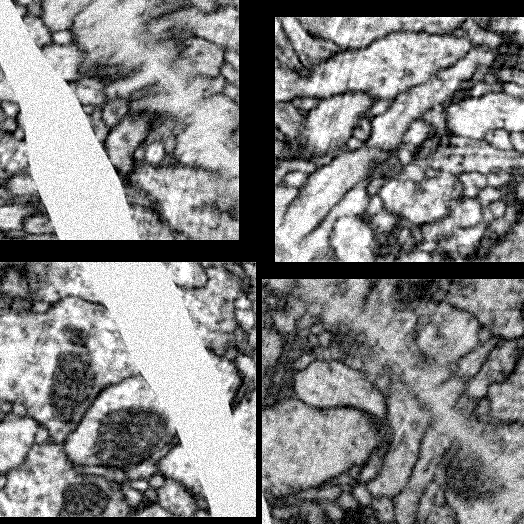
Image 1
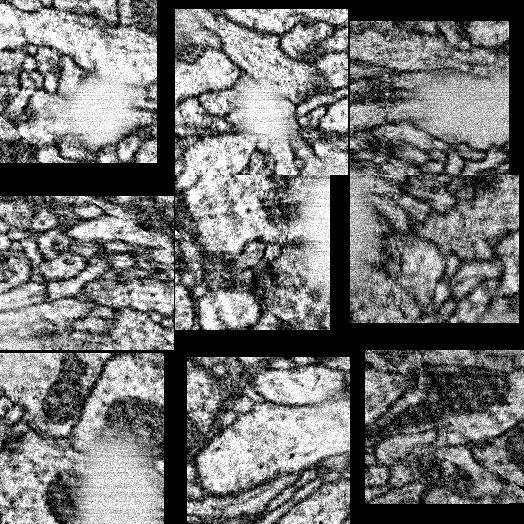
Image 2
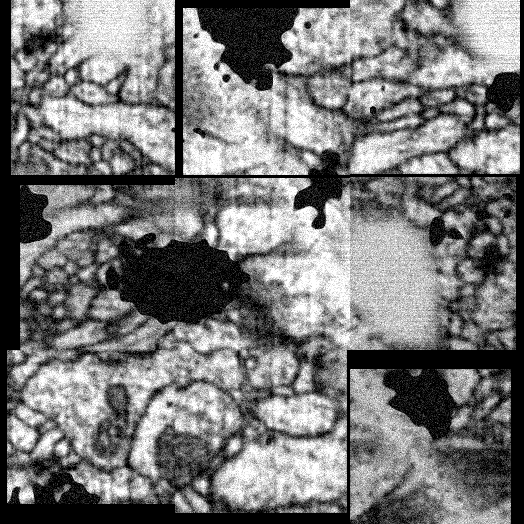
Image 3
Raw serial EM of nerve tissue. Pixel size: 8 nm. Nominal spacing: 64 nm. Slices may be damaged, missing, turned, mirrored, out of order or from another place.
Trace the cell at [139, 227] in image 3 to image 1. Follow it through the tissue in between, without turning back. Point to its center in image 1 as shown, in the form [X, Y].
[16, 157]

